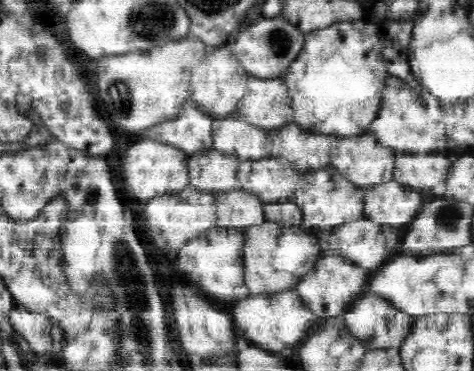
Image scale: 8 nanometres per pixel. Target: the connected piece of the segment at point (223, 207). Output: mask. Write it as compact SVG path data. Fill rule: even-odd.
M247 191L217 192L215 197L218 226L244 229L266 221L265 203Z

